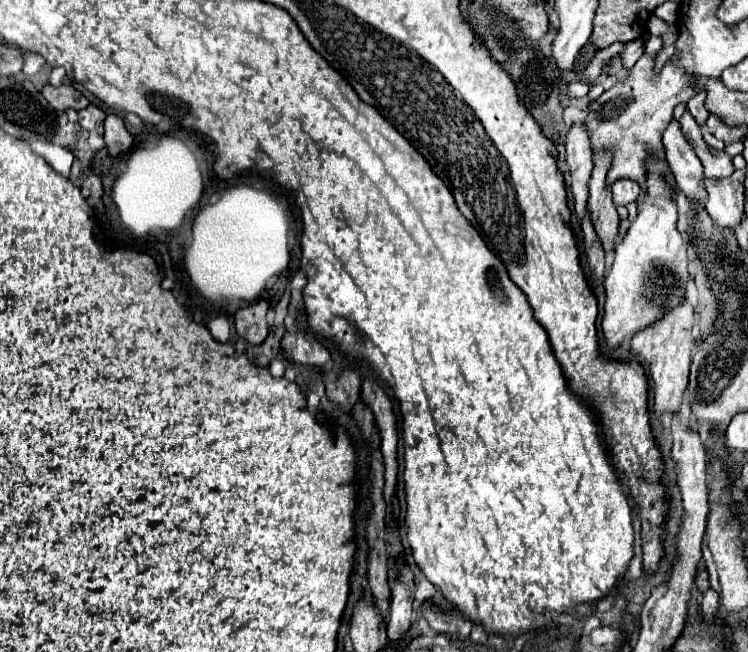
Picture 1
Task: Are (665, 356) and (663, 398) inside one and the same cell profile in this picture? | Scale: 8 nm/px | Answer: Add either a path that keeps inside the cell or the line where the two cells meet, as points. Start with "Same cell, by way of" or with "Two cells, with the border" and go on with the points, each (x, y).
Same cell, by way of (667, 370)

